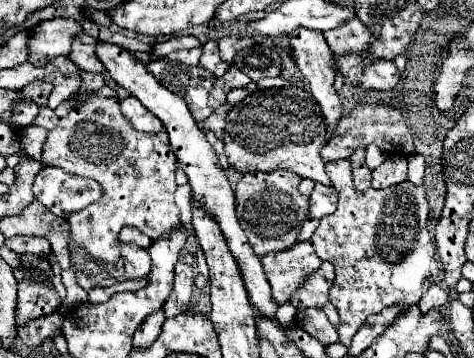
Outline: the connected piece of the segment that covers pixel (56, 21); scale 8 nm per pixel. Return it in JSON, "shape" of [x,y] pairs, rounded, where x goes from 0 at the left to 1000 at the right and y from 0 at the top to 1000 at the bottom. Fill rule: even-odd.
{"shape":[[[110,50],[110,56],[89,56],[68,89],[68,123],[59,123],[59,156],[63,179],[89,184],[114,156],[143,156],[152,106],[173,89],[169,67],[160,56],[135,56],[135,50]]]}

